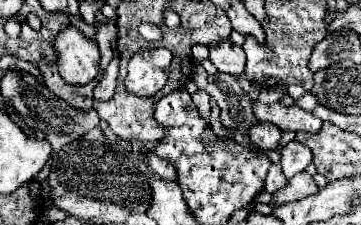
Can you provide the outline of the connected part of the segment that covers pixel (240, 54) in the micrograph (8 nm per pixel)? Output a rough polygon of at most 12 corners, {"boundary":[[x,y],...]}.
{"boundary":[[225,40],[209,58],[219,72],[239,76],[245,68],[241,46]]}

